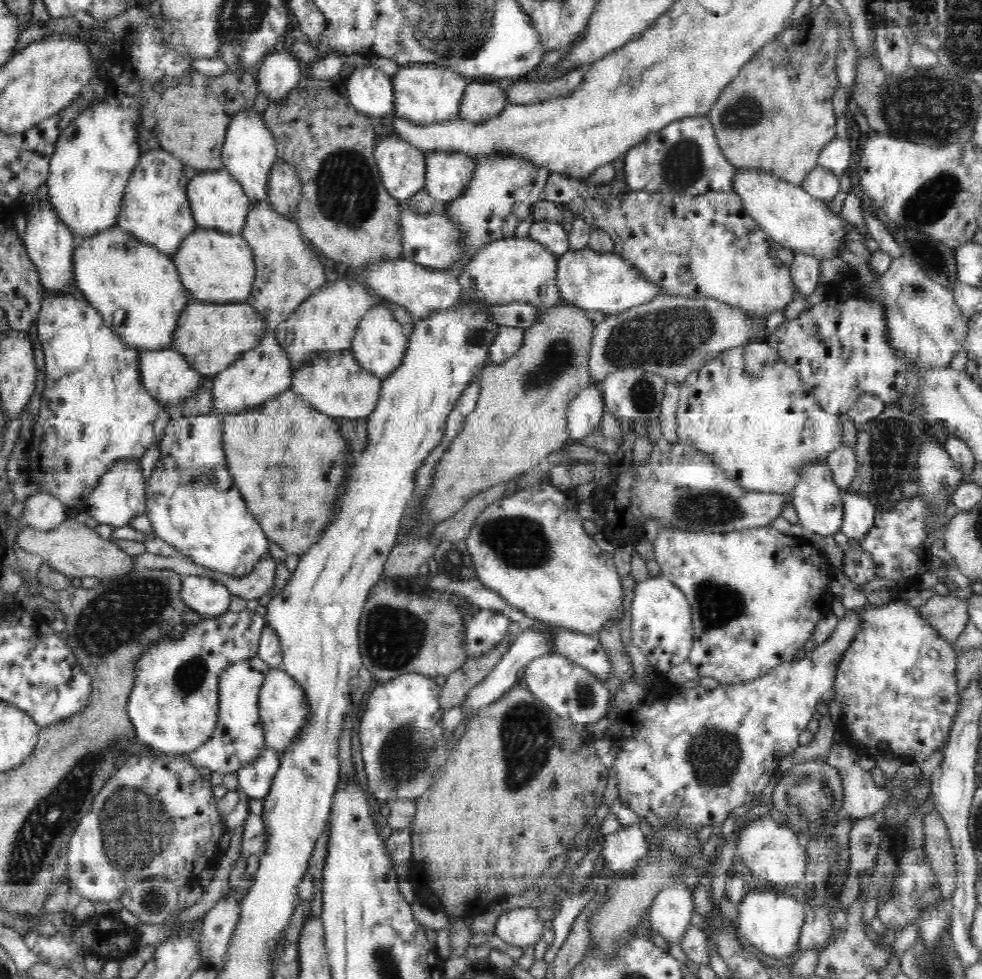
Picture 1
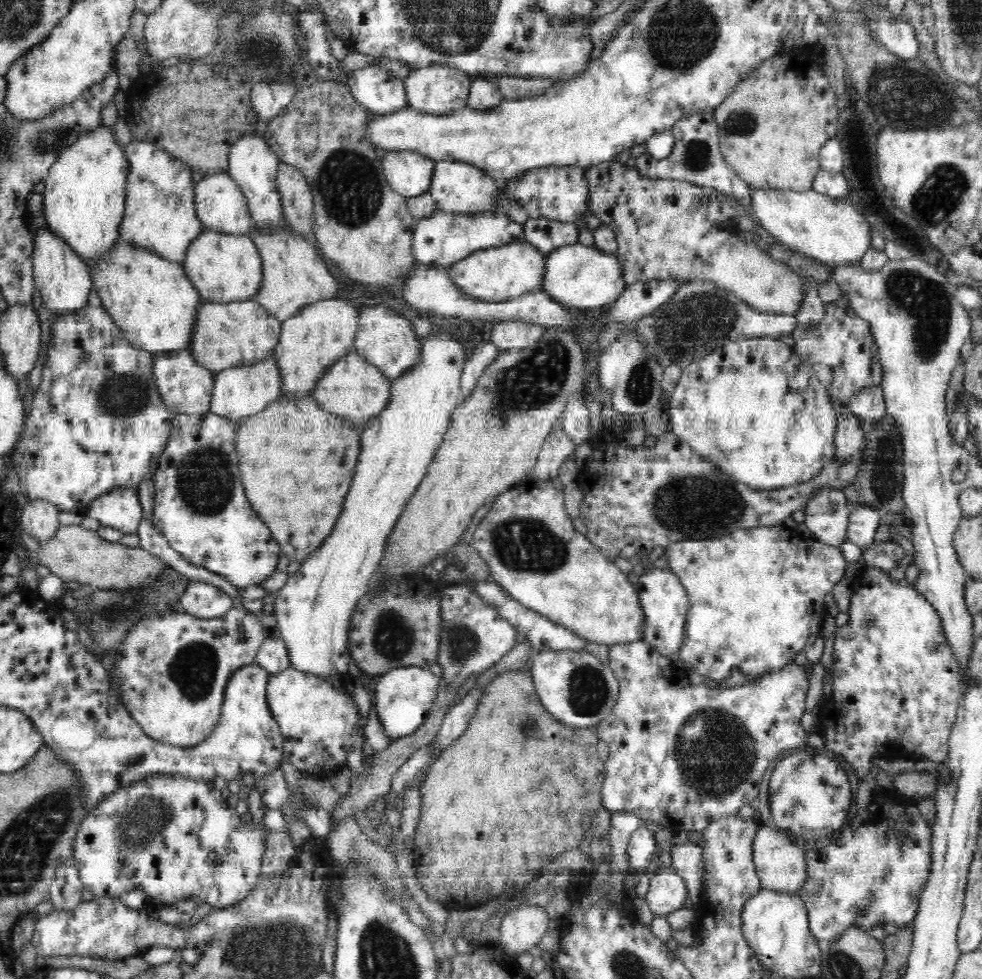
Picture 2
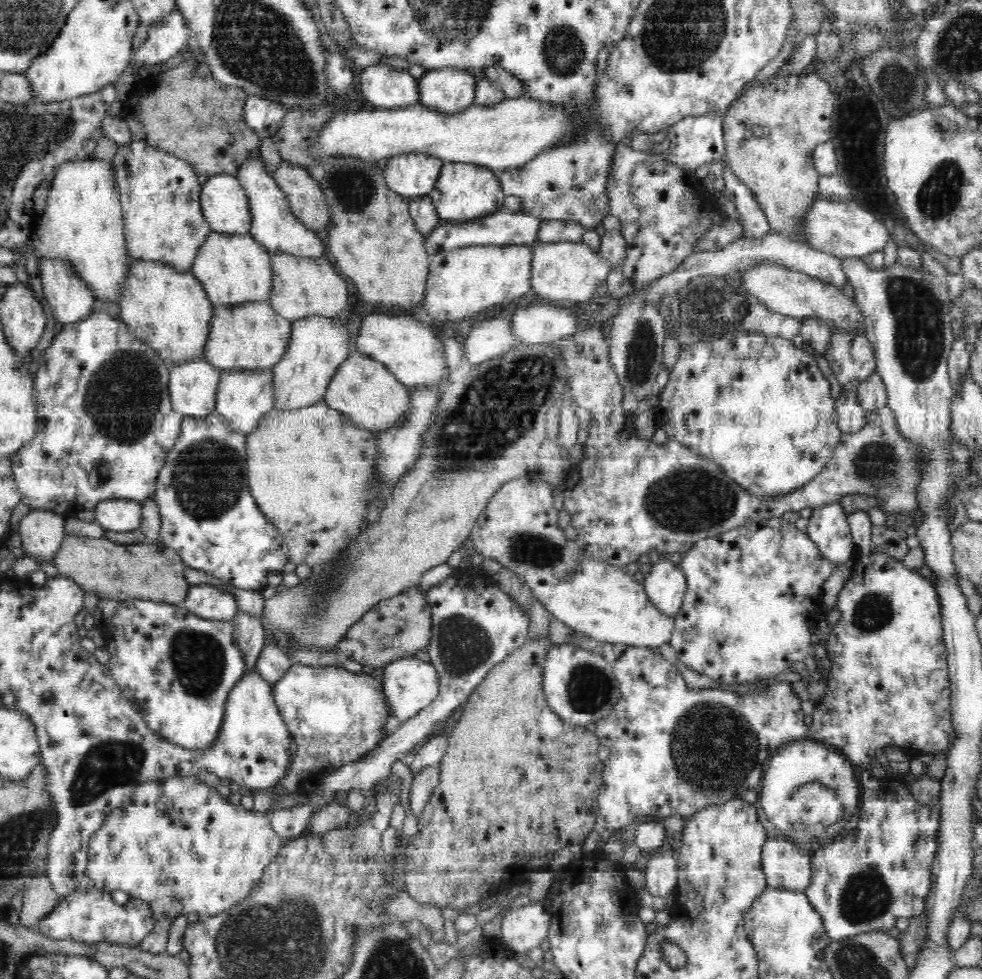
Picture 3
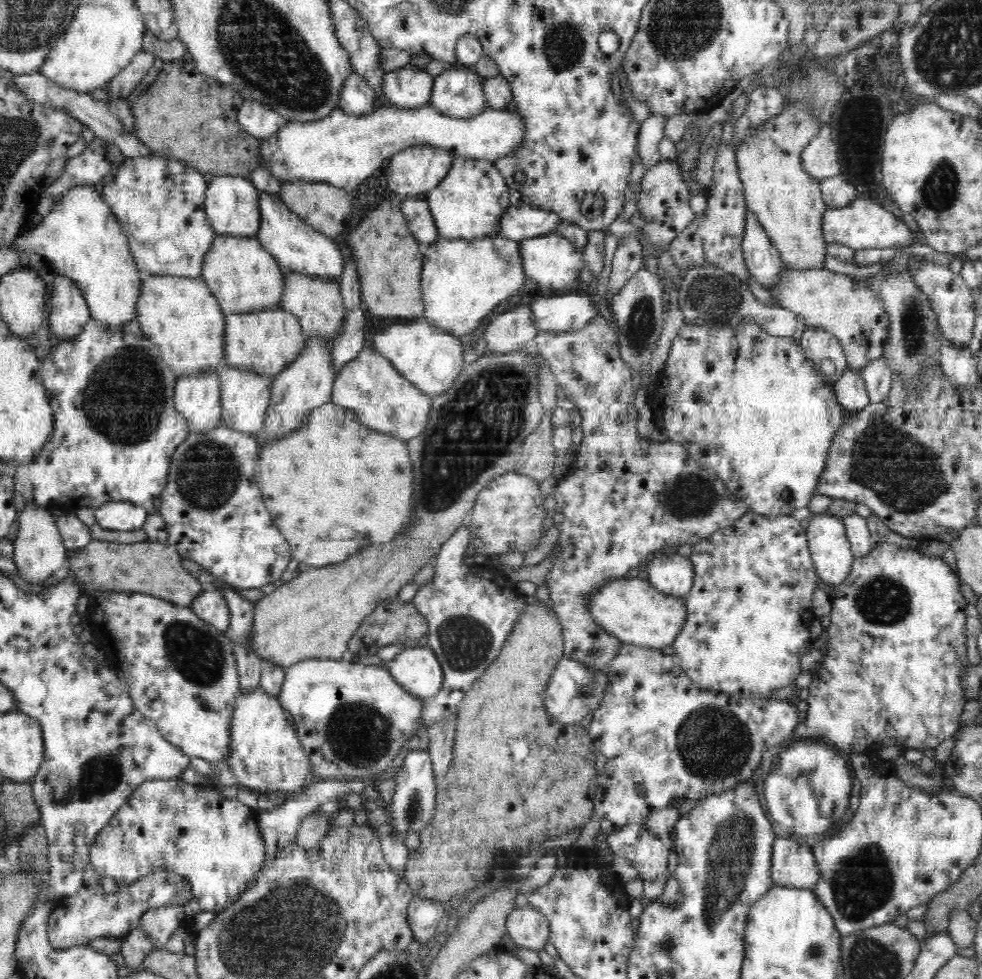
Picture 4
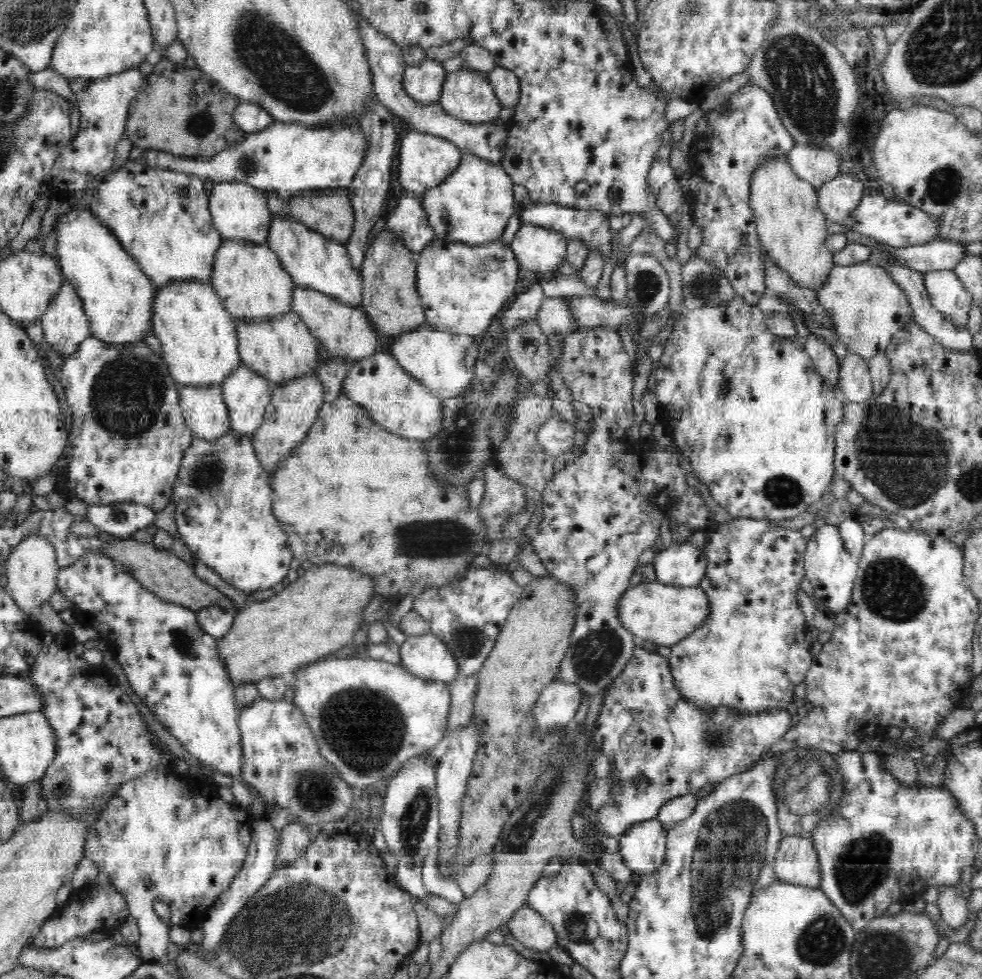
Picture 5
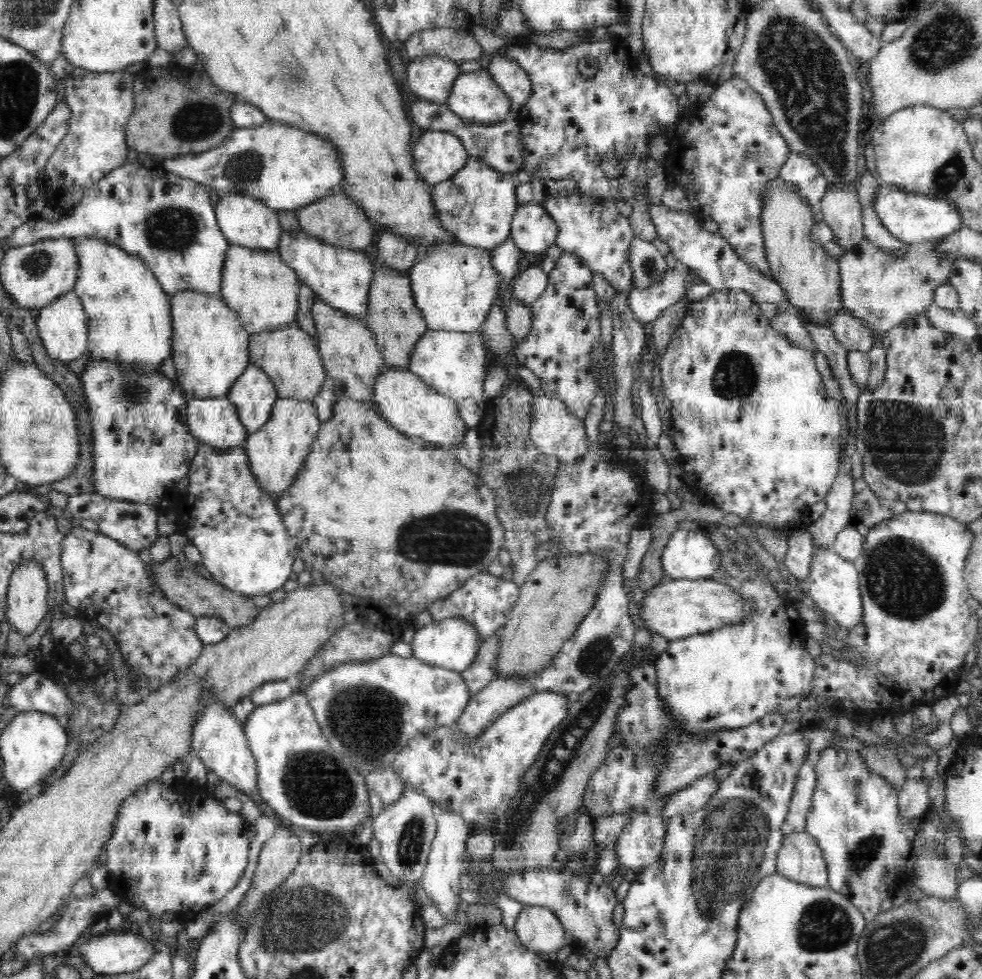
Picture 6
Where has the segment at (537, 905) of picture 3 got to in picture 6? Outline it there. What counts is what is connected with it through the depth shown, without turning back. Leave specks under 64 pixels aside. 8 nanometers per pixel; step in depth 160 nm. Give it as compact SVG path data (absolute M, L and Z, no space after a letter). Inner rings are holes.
M524 906L516 919L515 931L520 942L536 953L554 955L569 942L556 913L541 906Z

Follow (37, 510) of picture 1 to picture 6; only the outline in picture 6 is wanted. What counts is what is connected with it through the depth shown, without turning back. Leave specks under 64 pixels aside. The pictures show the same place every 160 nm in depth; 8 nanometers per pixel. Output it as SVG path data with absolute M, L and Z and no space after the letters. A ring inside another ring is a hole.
M21 562L9 578L7 620L19 633L30 635L48 612L48 583L38 562Z

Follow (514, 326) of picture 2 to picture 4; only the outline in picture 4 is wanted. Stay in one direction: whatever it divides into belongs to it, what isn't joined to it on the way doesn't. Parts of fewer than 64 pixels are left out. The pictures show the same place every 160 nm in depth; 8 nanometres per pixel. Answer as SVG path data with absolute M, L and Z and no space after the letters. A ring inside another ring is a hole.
M564 292L562 294L546 294L542 298L534 300L529 304L533 321L538 333L566 333L569 331L581 330L592 320L598 313L591 303L591 295L587 293L582 295L573 292Z

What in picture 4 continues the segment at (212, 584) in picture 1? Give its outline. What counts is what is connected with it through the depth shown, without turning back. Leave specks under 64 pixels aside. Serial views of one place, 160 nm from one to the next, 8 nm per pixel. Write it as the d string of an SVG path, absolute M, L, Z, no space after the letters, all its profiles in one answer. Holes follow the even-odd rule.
M216 588L202 590L190 607L204 622L216 627L219 631L226 631L229 628L231 614L228 603Z

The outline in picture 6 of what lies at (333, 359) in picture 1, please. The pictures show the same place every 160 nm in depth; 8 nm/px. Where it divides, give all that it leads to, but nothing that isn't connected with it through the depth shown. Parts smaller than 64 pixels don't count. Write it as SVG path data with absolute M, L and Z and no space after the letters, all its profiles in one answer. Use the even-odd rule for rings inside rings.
M388 367L385 374L378 375L373 386L375 411L394 428L405 435L426 441L431 446L455 450L468 432L456 402L434 391L418 375L409 369Z

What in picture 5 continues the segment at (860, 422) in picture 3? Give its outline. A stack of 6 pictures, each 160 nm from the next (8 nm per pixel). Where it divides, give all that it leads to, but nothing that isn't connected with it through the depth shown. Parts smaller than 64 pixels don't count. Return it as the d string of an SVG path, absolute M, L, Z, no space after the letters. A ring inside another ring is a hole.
M848 352L840 363L836 389L844 403L858 403L874 397L867 361L859 354Z

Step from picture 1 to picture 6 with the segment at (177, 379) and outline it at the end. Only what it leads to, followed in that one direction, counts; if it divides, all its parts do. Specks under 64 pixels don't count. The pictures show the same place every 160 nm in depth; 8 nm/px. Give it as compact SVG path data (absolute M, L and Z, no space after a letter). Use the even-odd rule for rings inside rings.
M227 397L188 399L186 422L192 436L220 451L244 446L249 435Z

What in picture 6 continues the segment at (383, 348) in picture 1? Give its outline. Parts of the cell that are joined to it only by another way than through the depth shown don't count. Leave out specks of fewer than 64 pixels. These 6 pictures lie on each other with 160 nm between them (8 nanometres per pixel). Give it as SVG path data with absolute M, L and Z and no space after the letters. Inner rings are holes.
M428 330L414 346L409 371L418 375L434 391L457 403L468 429L477 429L488 408L483 386L486 378L486 347L480 333Z

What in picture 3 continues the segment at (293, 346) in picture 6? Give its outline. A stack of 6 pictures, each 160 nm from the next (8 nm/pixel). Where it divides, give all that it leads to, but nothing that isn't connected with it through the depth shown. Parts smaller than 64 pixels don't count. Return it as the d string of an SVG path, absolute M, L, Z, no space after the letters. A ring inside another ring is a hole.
M266 301L237 306L215 306L210 336L202 358L222 371L266 371L285 355L293 332L293 320L280 316Z

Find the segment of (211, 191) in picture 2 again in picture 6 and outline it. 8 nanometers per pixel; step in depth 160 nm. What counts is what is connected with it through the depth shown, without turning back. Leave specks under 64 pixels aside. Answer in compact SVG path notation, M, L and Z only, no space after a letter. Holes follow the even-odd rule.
M244 195L222 196L219 201L214 203L214 206L218 227L231 245L277 252L283 229L276 211L267 208L263 202L252 196Z

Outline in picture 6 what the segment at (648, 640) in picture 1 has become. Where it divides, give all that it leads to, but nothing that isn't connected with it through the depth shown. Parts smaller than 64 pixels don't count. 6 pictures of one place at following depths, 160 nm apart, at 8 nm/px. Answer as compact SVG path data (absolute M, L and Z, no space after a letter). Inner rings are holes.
M676 530L666 544L661 567L664 574L676 579L708 579L720 567L720 551L702 532Z

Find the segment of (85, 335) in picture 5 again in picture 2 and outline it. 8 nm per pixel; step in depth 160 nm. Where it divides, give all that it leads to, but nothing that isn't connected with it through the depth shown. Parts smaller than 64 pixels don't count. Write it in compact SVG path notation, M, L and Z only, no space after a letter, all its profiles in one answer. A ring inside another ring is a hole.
M47 226L38 230L33 242L33 276L36 288L40 290L40 296L43 298L43 305L52 310L54 316L82 310L88 305L88 296L93 289L87 264L70 245L55 236Z

